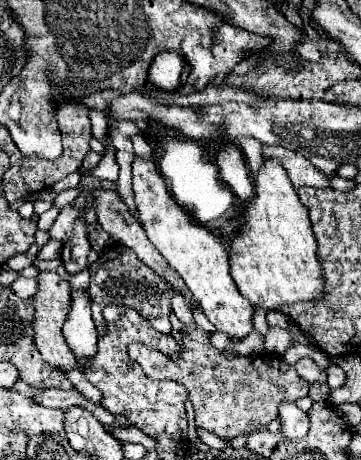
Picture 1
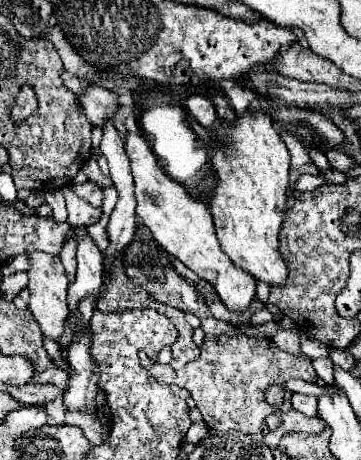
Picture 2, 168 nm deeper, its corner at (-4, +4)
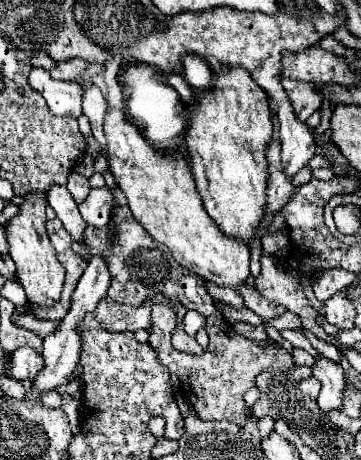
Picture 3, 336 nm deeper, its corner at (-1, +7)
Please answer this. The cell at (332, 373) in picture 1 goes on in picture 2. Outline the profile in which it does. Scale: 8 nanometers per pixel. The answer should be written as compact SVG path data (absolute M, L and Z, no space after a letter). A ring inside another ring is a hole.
M316 358L312 360L312 368L316 370L318 378L322 378L326 384L334 384L334 376L332 376L332 360L330 358Z

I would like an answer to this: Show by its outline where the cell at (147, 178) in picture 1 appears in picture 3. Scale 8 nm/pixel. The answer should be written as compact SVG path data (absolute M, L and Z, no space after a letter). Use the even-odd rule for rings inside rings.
M111 107L105 115L105 135L109 147L109 169L125 193L129 209L147 233L167 245L179 265L191 273L197 273L219 287L235 289L245 283L249 277L249 249L245 249L245 245L237 245L237 241L229 237L223 237L217 225L213 225L213 219L203 209L203 201L195 189L187 161L179 153L169 155L155 151L127 115Z

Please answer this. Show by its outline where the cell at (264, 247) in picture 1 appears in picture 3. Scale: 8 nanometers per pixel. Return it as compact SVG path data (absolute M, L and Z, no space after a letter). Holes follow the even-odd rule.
M229 69L225 75L217 75L213 89L209 93L197 95L197 105L191 111L189 119L189 137L185 133L187 151L191 155L191 171L197 183L197 191L203 197L205 211L217 223L219 231L227 237L233 237L245 245L251 245L255 233L265 217L267 205L267 181L269 181L269 163L265 151L273 139L273 121L267 93L251 79L245 69Z

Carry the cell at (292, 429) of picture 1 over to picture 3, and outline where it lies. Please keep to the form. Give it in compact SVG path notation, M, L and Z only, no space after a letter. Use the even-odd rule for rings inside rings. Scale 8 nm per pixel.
M309 377L309 379L305 379L305 381L299 383L299 389L301 389L307 397L311 397L313 401L315 401L317 395L319 395L319 387L321 387L321 385L317 385L317 379L315 379L315 377Z

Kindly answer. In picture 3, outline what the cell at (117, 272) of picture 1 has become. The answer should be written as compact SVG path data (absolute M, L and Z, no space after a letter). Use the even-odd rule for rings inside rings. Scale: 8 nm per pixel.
M105 297L93 315L99 321L99 325L109 331L147 329L151 317L151 303L144 302L141 307L131 307L115 303L113 299Z

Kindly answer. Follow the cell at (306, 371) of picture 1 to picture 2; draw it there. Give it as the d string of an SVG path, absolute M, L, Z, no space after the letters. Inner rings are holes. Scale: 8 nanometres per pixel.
M278 330L272 340L274 340L282 350L300 356L300 336L298 336L296 332L292 332L292 330Z

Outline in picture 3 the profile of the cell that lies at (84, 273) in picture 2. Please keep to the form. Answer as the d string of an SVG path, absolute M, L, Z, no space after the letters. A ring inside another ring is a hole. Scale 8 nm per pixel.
M53 185L49 191L47 191L47 201L49 205L55 209L57 217L63 221L67 233L79 243L83 245L83 237L85 237L85 221L77 209L77 203L73 201L71 193L61 187L61 185Z

